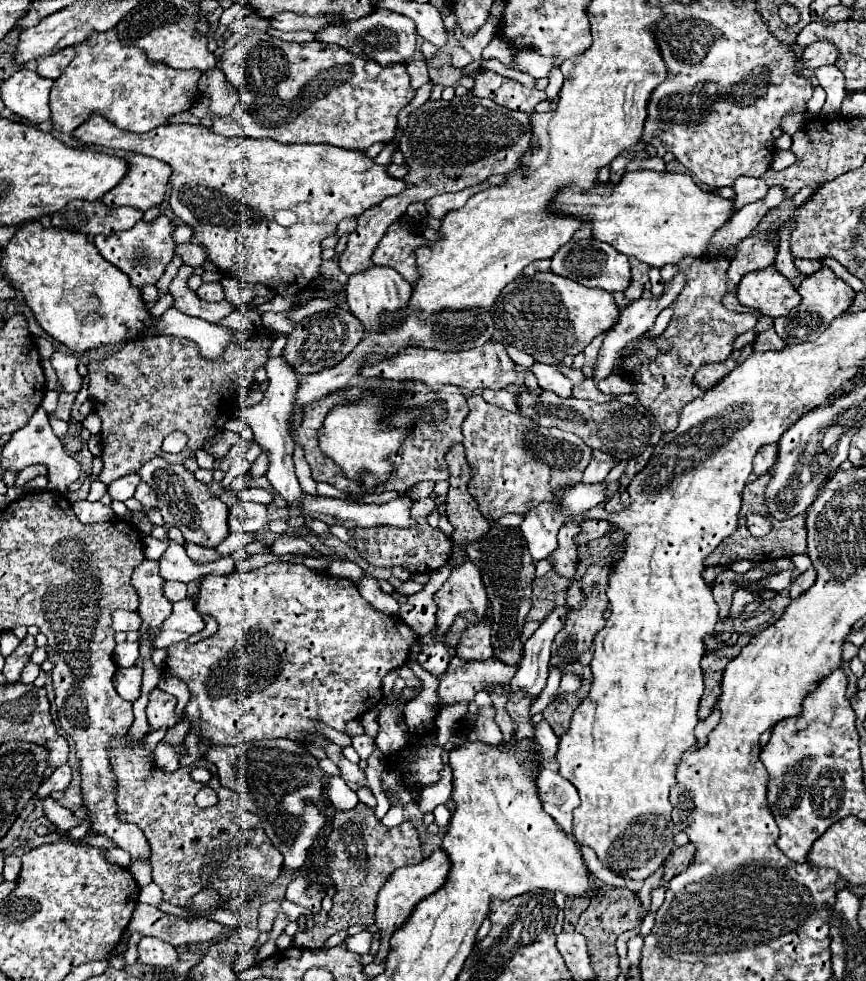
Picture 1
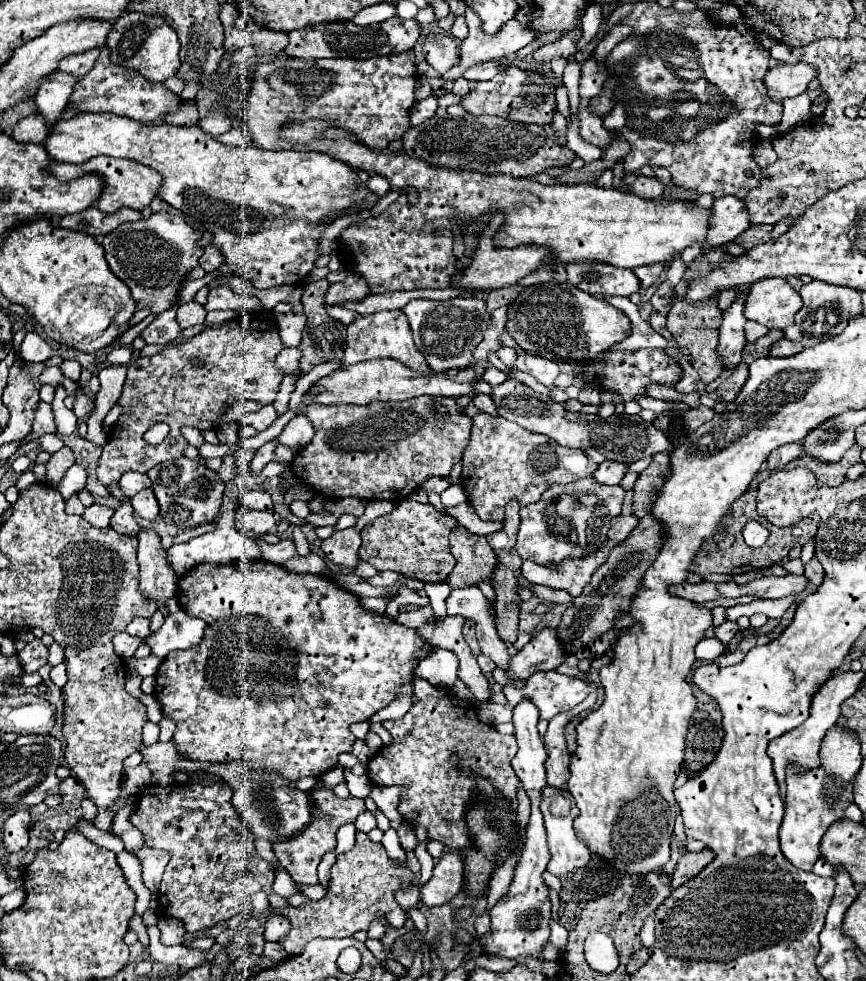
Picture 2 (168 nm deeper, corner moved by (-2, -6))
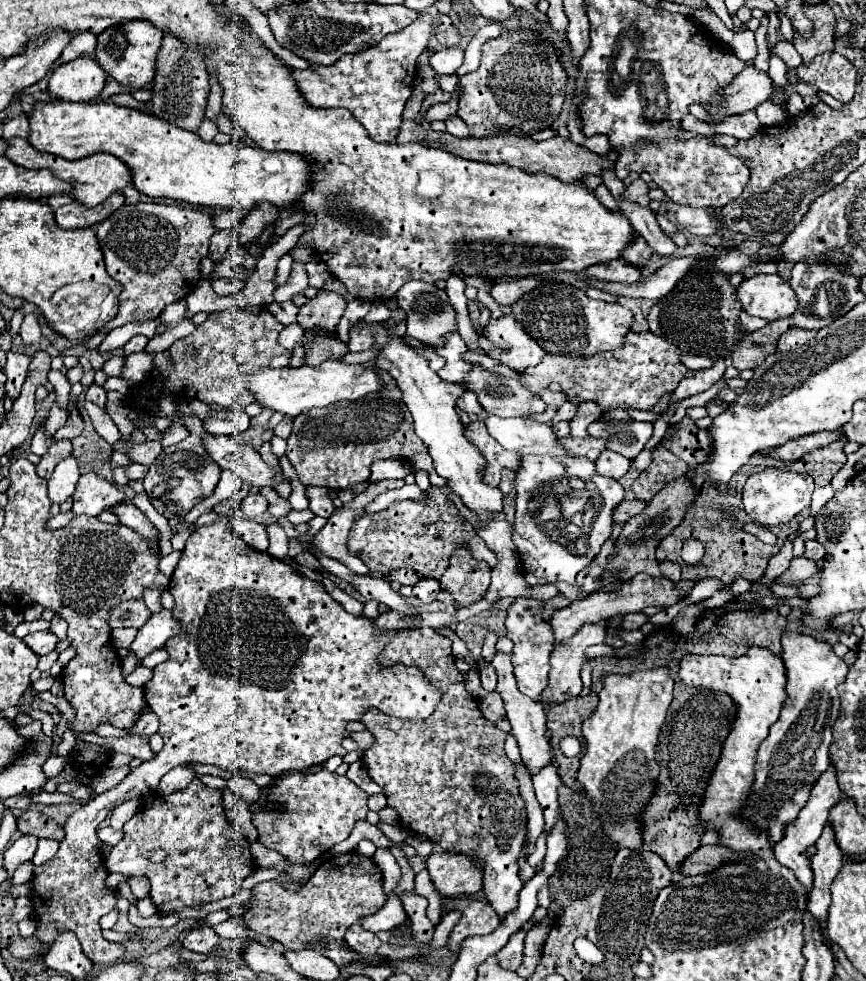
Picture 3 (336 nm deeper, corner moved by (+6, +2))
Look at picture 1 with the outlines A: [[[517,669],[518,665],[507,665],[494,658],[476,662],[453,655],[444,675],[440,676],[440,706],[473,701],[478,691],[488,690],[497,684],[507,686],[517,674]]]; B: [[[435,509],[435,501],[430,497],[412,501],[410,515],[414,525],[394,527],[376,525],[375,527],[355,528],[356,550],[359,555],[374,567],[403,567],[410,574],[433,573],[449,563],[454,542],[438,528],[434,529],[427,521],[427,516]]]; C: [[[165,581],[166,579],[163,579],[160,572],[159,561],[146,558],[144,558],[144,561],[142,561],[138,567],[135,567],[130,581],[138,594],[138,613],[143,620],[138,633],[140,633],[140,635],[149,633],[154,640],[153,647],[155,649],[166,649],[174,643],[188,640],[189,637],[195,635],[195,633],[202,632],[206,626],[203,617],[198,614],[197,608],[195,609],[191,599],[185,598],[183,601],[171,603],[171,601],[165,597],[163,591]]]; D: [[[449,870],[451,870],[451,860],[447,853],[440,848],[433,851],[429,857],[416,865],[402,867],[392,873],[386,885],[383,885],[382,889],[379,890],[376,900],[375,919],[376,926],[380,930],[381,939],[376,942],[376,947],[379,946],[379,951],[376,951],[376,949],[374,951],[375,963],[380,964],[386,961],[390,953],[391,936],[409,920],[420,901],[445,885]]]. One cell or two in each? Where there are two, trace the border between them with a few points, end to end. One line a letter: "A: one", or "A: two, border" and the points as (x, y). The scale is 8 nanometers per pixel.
A: one
B: one
C: two, border (172, 603), (170, 613), (162, 621), (153, 638)
D: one

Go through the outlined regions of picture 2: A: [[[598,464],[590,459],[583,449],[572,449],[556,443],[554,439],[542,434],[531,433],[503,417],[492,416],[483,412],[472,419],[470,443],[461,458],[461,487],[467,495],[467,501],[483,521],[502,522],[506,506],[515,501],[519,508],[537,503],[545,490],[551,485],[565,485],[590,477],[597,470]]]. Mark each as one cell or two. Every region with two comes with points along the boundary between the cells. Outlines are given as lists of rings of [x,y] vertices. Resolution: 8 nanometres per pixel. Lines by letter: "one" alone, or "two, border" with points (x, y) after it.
A: one

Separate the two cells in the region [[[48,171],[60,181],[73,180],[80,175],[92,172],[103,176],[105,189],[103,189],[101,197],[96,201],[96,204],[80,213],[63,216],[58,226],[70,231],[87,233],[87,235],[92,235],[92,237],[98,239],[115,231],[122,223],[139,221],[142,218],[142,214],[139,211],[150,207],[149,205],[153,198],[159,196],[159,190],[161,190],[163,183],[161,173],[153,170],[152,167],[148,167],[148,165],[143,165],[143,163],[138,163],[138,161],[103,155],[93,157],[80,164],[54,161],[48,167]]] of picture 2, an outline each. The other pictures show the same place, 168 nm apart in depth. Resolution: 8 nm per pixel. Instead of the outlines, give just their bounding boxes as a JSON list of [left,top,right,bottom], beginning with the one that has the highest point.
[[48,155,163,213],[58,205,142,239]]

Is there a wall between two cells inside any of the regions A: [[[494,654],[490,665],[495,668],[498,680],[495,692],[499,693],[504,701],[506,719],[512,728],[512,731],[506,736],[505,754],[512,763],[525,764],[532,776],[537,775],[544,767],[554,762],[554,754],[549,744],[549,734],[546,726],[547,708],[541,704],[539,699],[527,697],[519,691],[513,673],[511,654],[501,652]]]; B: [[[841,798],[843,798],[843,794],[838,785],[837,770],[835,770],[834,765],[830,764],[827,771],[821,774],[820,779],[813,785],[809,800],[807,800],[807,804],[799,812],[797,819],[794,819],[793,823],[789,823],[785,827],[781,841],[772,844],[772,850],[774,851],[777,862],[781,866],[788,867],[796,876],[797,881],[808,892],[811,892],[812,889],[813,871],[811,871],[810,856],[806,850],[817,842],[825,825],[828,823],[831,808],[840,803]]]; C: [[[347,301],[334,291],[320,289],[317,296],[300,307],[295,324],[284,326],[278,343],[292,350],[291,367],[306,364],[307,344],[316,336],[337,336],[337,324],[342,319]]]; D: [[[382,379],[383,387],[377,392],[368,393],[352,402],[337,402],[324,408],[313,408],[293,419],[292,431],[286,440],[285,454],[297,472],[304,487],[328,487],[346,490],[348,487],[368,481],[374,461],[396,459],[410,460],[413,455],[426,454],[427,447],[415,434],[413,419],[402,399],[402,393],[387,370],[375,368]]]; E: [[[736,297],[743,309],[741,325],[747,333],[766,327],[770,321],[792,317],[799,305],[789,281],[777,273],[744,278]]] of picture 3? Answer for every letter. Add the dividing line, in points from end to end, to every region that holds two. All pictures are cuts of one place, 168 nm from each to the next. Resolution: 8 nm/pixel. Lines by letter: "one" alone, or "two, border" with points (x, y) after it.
A: two, border (510, 731), (518, 746), (522, 763)
B: one
C: two, border (296, 321), (303, 333), (292, 349)
D: one
E: two, border (743, 311), (765, 318), (769, 322)

